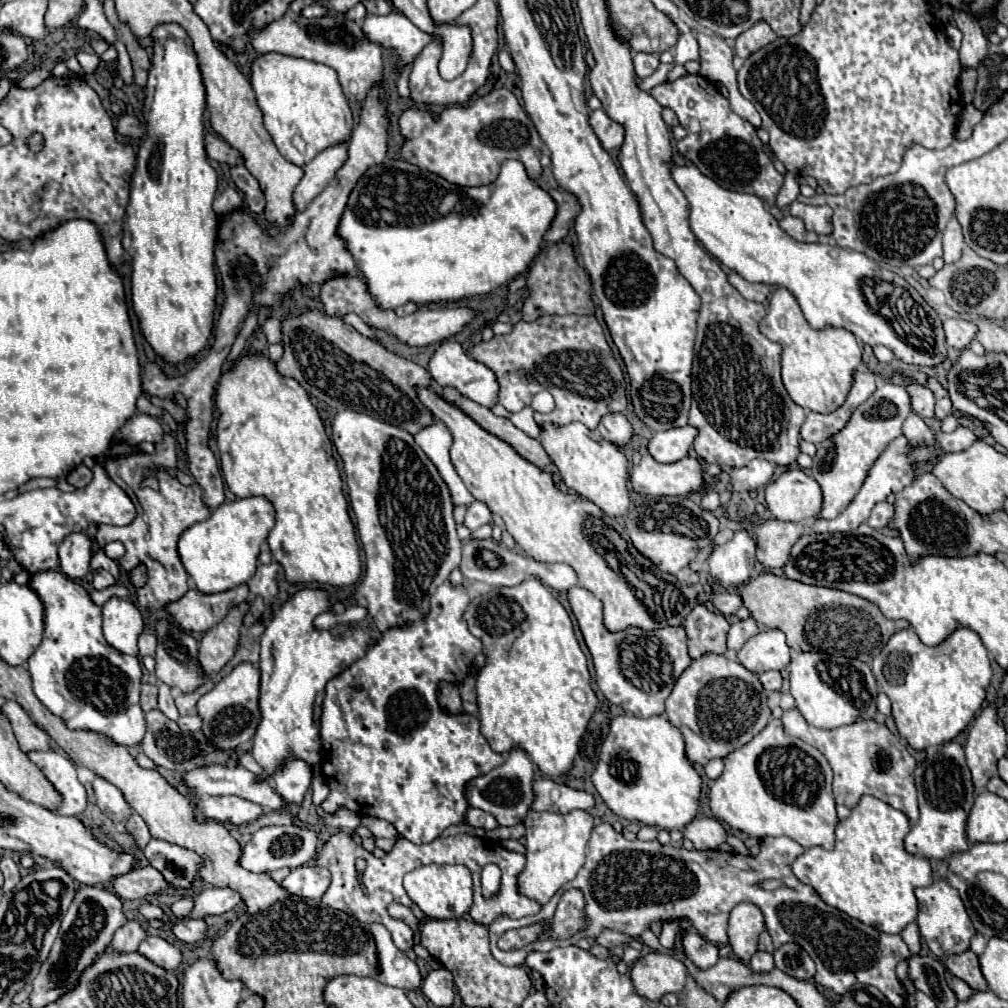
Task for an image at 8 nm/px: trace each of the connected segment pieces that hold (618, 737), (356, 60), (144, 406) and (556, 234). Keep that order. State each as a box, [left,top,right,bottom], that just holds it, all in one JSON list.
[[591,714,701,830],[247,10,383,102],[137,396,161,418],[545,190,581,242]]

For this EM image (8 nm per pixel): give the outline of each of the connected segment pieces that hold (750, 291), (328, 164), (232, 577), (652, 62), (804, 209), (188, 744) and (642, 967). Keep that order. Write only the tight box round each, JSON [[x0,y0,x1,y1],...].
[[729,272,769,302],[293,140,349,212],[179,496,275,594],[633,52,659,78],[789,202,833,236],[141,710,245,772],[631,952,687,1000]]

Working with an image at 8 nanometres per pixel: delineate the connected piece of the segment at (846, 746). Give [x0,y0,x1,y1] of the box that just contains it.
[781,708,919,824]

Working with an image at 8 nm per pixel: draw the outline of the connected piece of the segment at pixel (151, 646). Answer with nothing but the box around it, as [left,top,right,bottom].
[139,634,157,656]

